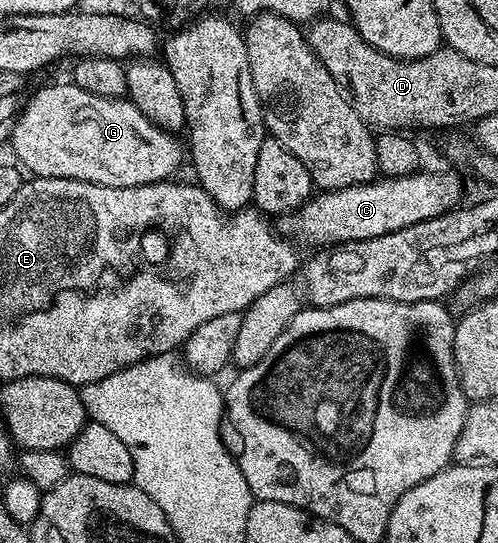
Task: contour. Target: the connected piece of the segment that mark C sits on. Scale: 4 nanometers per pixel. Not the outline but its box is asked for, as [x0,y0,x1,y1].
[274,169,461,245]

